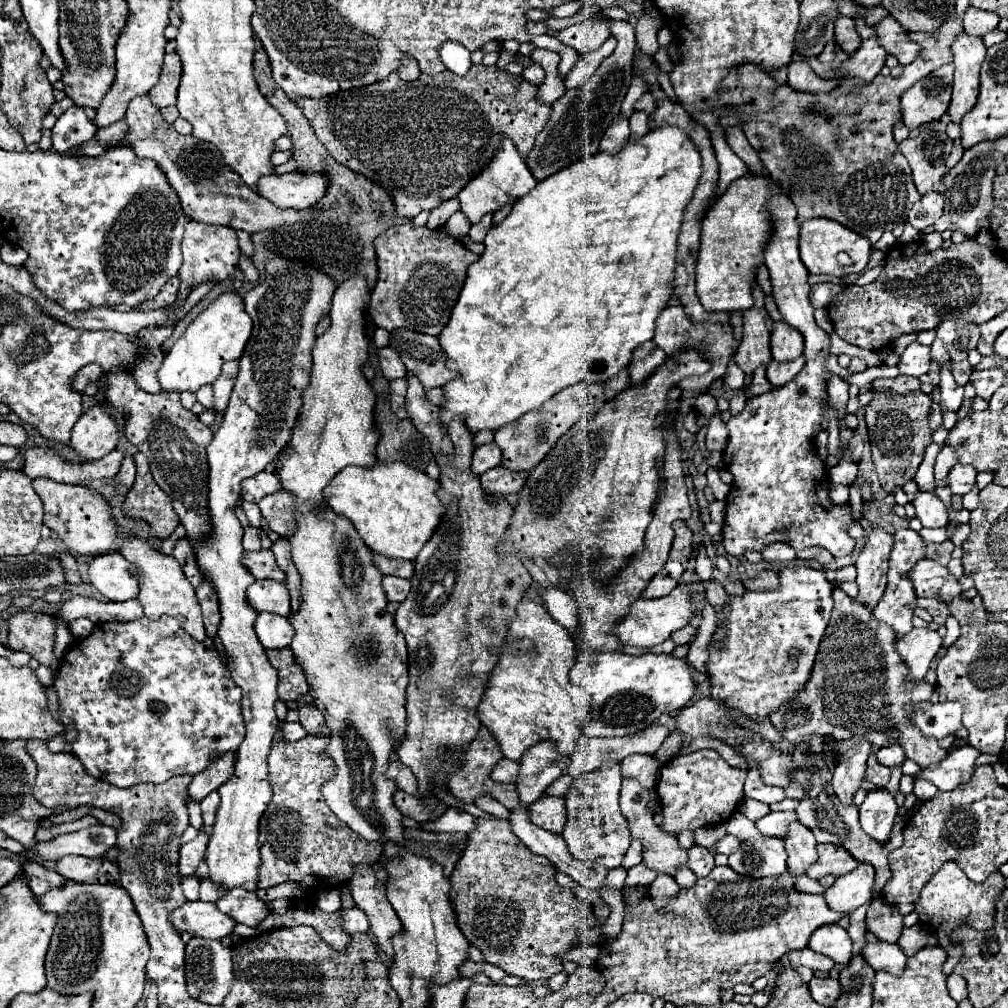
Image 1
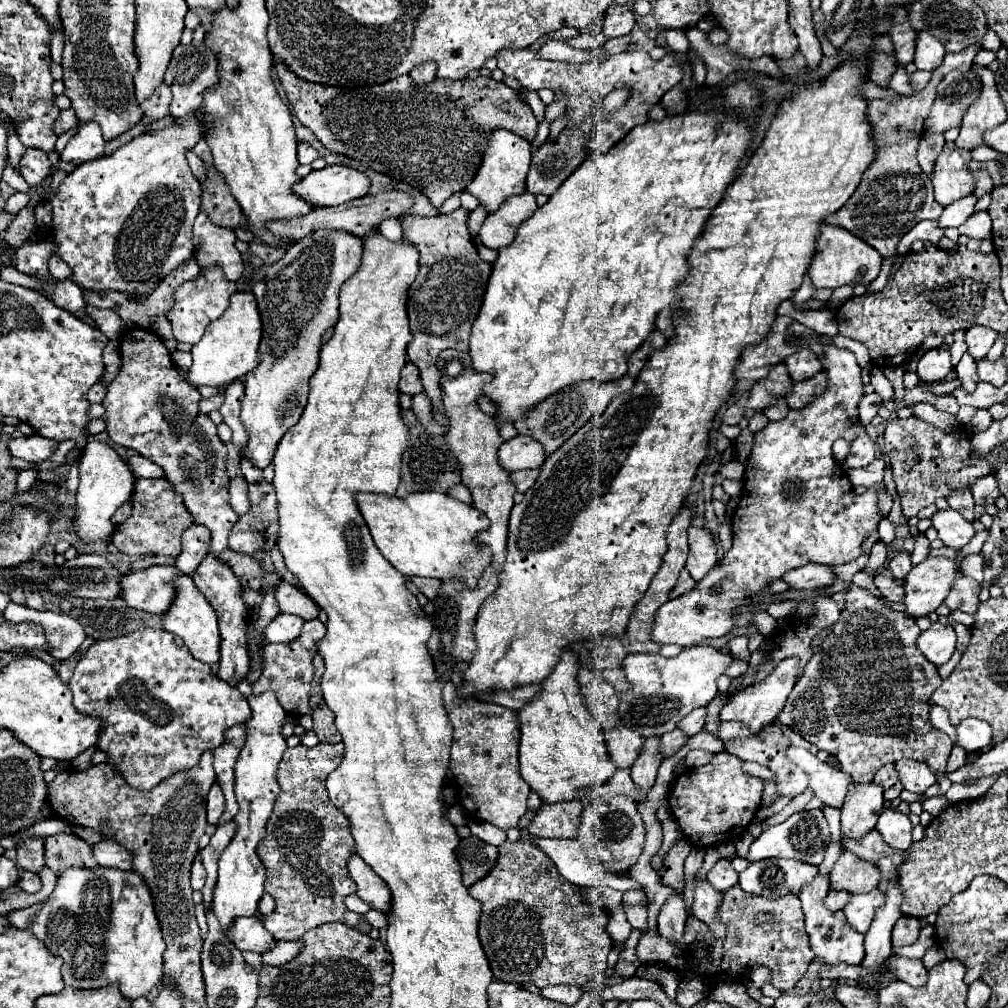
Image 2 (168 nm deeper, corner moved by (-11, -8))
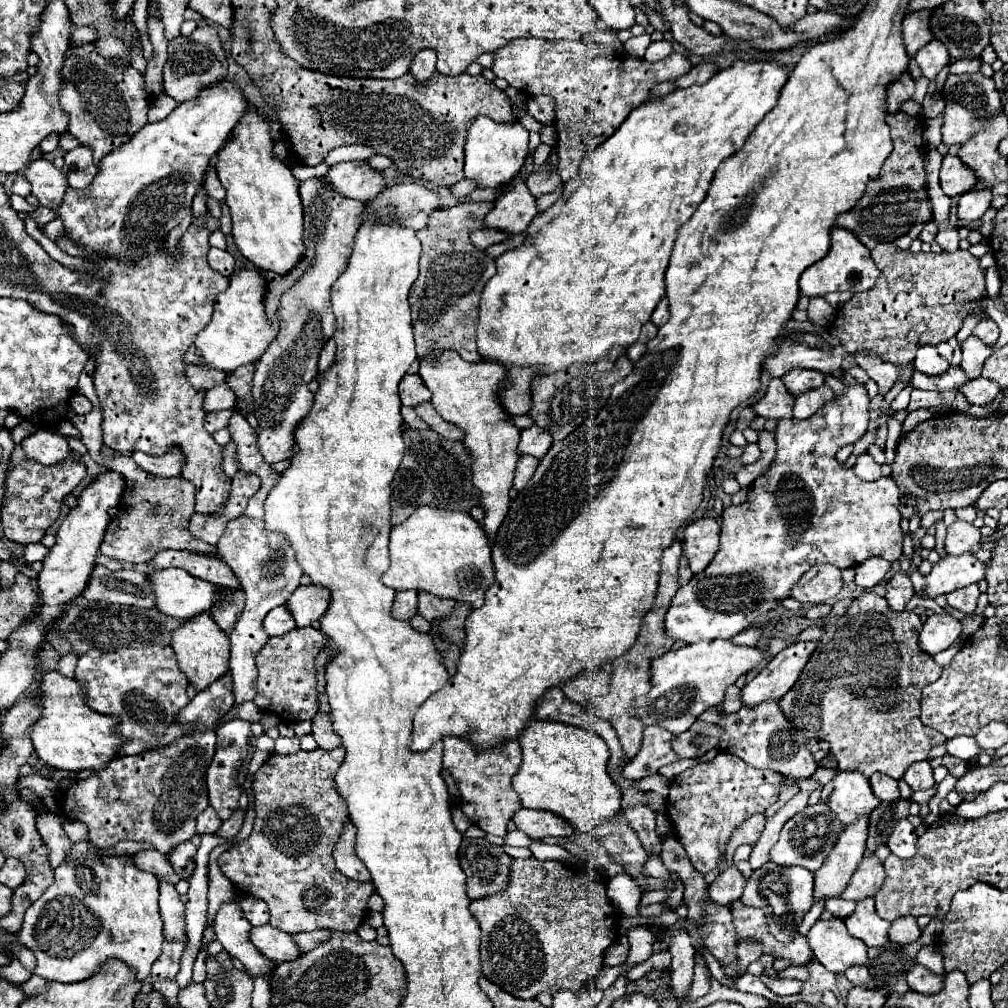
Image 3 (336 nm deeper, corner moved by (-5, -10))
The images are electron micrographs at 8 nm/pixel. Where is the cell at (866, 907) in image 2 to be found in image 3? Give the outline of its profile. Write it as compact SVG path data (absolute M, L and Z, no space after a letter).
M864 898L856 902L856 910L850 918L844 918L848 932L860 938L866 946L884 946L888 942L890 922L882 920L874 910L874 898Z

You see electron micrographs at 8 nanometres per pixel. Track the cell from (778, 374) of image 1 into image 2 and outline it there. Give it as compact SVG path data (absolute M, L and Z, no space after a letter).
M824 372L816 374L812 380L804 380L804 382L796 382L792 392L788 394L788 406L792 410L800 410L804 408L808 402L812 402L816 396L820 396L824 390L828 388L828 376Z

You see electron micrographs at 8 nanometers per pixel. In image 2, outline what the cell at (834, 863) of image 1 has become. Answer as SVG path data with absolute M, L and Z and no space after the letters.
M842 852L834 870L830 872L830 888L846 890L850 894L864 894L878 886L880 870L876 864L856 856L854 852Z

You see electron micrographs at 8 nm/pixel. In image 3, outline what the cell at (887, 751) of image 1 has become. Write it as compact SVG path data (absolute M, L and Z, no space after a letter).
M914 762L902 776L902 780L912 788L912 790L928 790L934 786L932 778L932 768L930 764L924 762Z

